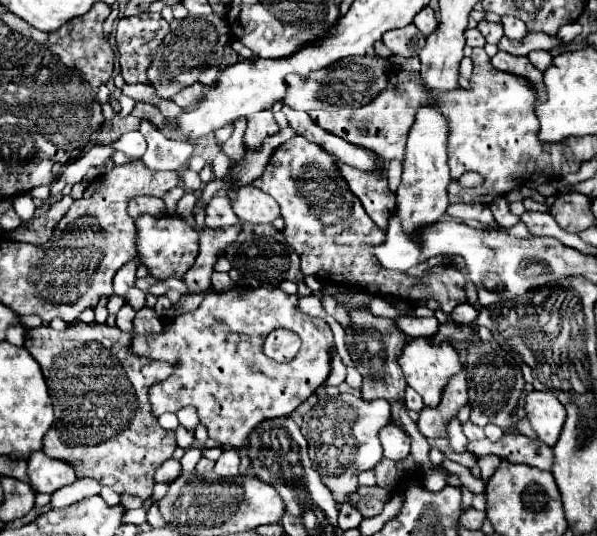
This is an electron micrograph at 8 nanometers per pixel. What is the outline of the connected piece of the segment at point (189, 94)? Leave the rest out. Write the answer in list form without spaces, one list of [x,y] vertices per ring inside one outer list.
[[[195,83],[195,85],[191,85],[191,87],[183,87],[183,91],[179,91],[177,95],[173,95],[173,101],[175,101],[179,107],[185,109],[185,107],[201,101],[201,99],[203,99],[203,91],[205,91],[205,87],[203,87],[201,83]]]

